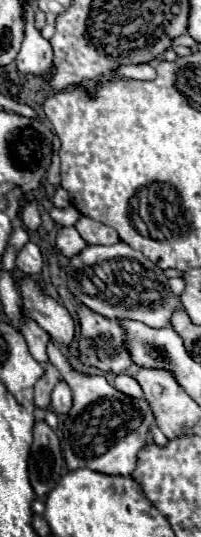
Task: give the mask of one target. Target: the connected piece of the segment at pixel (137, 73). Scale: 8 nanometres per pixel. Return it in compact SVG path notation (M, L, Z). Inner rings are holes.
M125 64L115 70L121 78L133 78L133 80L153 80L155 68L151 64Z

